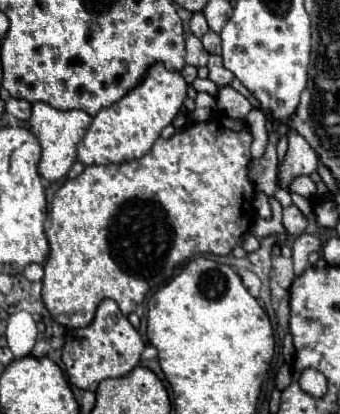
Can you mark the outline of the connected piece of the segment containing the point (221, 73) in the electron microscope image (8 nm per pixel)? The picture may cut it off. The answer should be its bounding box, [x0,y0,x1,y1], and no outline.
[208,55,234,87]

